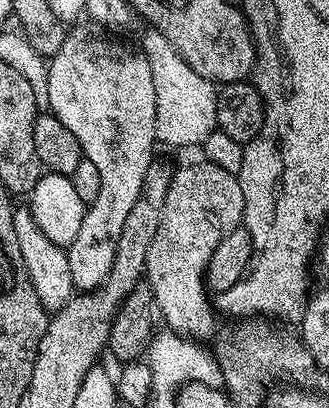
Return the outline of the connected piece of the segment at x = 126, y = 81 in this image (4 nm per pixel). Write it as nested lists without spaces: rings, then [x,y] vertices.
[[[93,26],[77,27],[67,34],[58,52],[49,56],[46,84],[49,114],[56,116],[75,135],[76,141],[80,141],[82,146],[84,158],[92,161],[92,165],[96,165],[96,170],[100,172],[100,194],[96,196],[96,201],[87,206],[84,221],[80,221],[80,233],[76,233],[76,241],[70,243],[66,253],[75,288],[85,293],[100,286],[110,272],[116,241],[120,241],[120,233],[124,230],[124,220],[128,218],[132,205],[136,205],[144,173],[148,173],[148,165],[156,157],[156,88],[149,61],[141,50],[133,51],[114,39],[105,39],[93,31]]]

